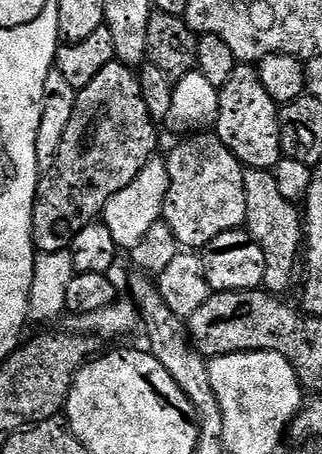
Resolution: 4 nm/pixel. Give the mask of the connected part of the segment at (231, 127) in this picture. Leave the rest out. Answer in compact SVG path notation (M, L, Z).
M237 63L234 74L230 74L230 82L219 89L217 120L214 134L238 158L248 170L272 170L280 163L280 108L266 94L266 86L262 86L260 73L251 63Z

